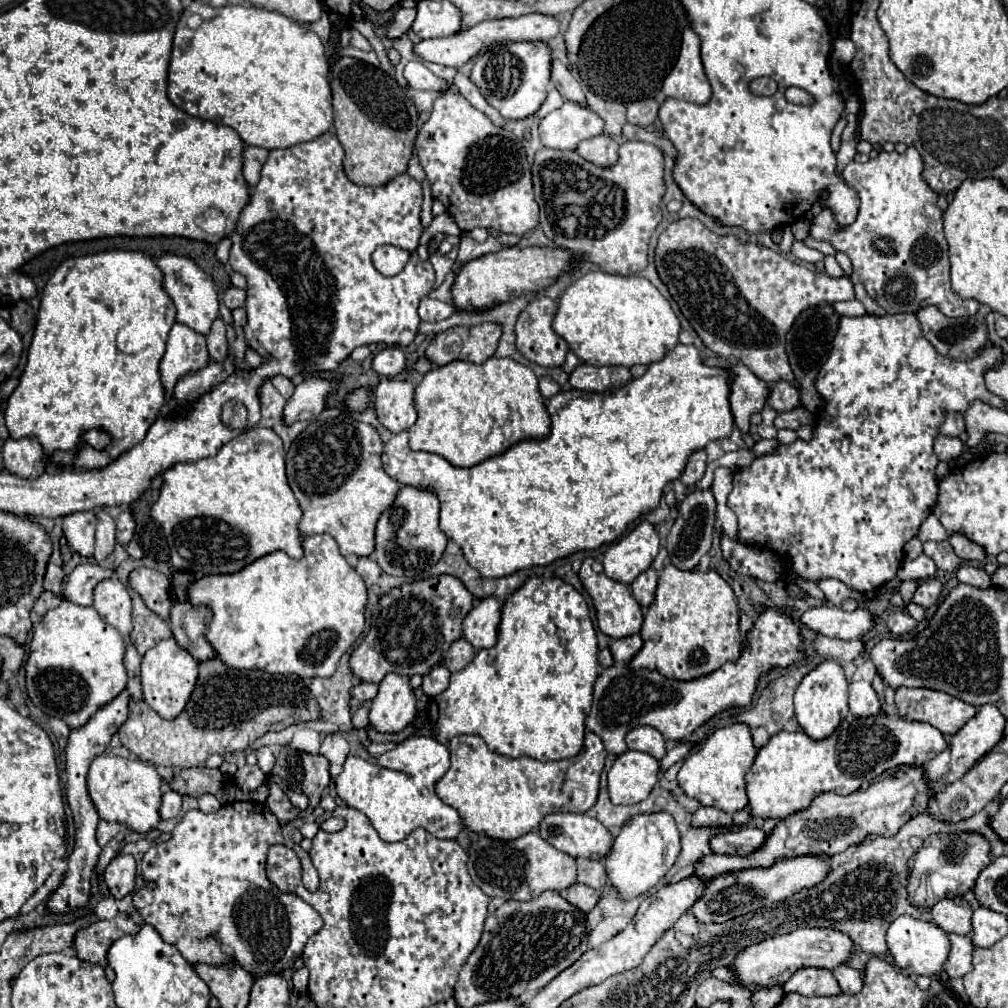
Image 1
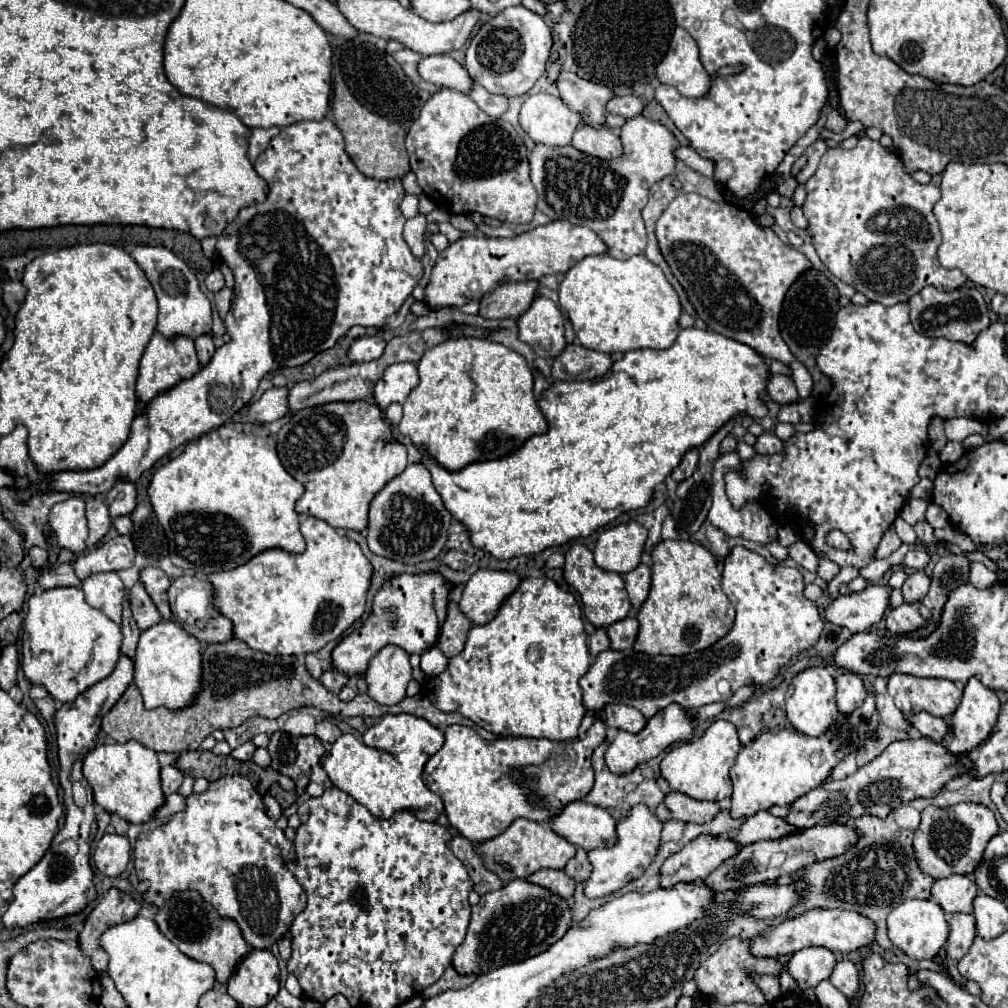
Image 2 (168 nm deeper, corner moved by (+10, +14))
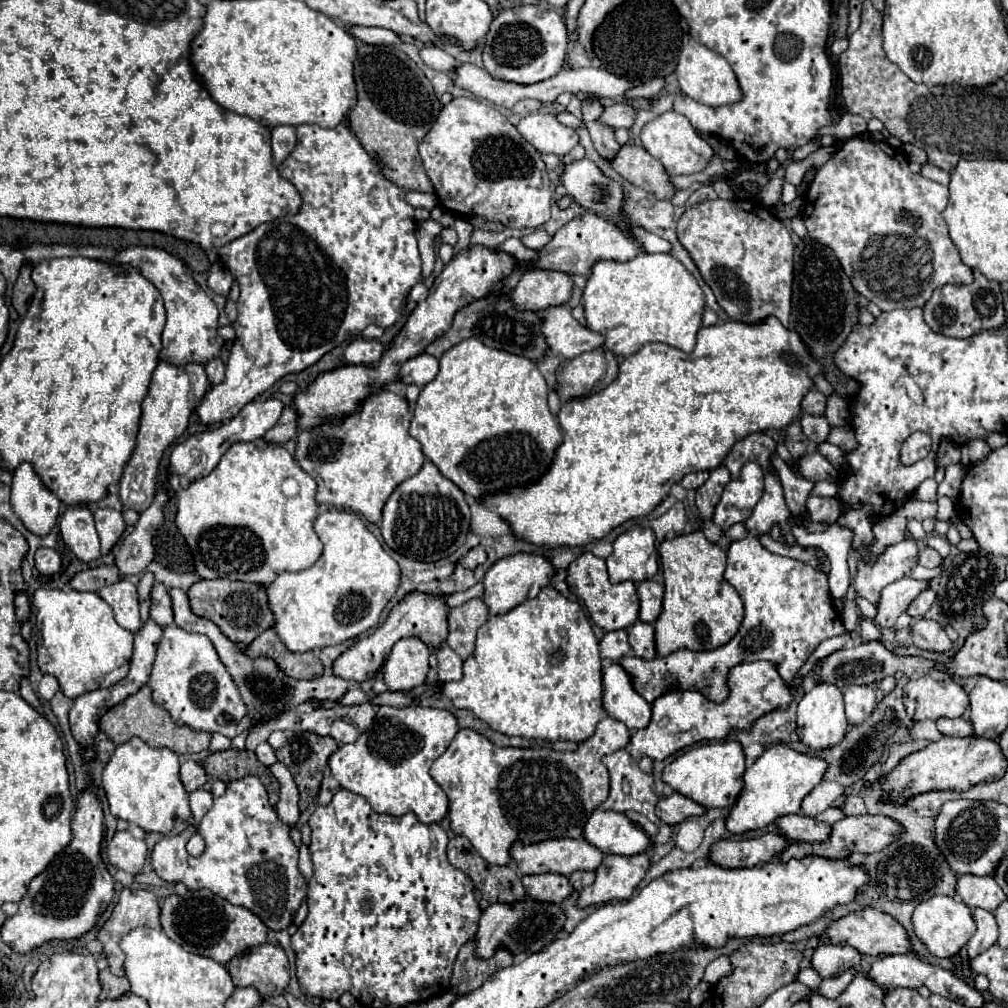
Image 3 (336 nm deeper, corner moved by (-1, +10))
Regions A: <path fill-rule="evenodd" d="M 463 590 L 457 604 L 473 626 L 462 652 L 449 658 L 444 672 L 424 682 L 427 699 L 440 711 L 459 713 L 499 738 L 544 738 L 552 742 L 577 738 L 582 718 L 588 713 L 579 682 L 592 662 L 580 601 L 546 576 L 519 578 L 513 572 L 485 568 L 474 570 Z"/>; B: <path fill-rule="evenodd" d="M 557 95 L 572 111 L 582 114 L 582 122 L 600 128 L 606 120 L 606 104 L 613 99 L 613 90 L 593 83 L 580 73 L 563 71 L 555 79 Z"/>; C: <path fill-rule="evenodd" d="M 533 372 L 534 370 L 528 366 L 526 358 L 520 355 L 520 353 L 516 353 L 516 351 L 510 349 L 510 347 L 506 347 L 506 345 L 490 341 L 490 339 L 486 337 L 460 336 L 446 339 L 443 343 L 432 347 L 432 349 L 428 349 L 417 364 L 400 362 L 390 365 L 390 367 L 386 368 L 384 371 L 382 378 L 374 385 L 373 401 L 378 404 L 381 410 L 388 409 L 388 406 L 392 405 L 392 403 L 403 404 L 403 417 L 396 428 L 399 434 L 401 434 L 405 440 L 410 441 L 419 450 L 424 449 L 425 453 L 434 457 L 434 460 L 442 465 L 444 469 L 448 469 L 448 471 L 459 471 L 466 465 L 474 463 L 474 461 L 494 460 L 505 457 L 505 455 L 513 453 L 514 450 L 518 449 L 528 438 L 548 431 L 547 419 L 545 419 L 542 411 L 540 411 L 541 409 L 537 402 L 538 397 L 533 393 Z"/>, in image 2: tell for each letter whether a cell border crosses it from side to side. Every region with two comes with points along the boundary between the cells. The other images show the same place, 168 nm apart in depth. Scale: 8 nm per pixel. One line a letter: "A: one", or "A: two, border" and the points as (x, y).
A: two, border (521, 578), (515, 589), (501, 603), (495, 615), (488, 622), (473, 626)
B: one
C: two, border (417, 364), (418, 383), (407, 395), (403, 404)

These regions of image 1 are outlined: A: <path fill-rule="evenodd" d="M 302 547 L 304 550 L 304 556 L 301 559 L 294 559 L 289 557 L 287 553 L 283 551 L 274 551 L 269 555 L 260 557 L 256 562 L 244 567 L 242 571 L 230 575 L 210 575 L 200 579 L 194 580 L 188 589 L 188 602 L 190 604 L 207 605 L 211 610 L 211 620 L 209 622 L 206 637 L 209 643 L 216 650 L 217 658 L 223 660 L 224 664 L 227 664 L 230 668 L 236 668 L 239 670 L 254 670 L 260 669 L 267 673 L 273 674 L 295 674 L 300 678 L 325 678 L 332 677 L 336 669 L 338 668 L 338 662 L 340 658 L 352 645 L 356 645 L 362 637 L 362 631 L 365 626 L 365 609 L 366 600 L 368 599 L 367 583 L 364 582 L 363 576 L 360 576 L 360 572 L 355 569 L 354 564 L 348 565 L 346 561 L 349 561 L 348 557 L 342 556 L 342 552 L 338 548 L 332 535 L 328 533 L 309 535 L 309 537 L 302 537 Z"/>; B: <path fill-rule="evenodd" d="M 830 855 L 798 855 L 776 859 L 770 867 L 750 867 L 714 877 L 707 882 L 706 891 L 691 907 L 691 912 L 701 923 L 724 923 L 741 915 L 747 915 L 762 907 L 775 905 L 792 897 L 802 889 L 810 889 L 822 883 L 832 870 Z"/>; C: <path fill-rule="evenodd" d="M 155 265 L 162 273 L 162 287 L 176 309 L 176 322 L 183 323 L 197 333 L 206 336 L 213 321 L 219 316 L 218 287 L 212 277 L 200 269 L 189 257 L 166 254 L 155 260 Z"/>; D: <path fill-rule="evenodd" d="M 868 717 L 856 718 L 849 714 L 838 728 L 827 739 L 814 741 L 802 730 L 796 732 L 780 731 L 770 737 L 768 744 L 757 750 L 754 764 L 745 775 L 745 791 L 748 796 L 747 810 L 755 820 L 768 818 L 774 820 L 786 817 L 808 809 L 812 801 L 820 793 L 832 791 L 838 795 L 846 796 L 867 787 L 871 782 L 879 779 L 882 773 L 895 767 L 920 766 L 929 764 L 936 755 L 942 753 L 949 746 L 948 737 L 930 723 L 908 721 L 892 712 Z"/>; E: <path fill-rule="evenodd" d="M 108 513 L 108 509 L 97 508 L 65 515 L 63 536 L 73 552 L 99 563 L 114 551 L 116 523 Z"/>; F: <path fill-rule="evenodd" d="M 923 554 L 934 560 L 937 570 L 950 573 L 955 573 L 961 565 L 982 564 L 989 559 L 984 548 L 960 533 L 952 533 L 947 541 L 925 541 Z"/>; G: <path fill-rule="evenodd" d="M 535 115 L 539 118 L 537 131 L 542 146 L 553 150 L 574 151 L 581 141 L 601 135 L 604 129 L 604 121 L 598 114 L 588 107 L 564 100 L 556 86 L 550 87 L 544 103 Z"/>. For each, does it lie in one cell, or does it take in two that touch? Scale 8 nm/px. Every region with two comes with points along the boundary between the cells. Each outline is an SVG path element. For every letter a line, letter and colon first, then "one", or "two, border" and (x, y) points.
A: one
B: one
C: one
D: one
E: two, border (95, 510), (96, 526), (94, 530), (92, 559)
F: two, border (948, 540), (953, 550), (967, 562)
G: two, border (564, 100), (557, 108), (548, 112), (539, 120)

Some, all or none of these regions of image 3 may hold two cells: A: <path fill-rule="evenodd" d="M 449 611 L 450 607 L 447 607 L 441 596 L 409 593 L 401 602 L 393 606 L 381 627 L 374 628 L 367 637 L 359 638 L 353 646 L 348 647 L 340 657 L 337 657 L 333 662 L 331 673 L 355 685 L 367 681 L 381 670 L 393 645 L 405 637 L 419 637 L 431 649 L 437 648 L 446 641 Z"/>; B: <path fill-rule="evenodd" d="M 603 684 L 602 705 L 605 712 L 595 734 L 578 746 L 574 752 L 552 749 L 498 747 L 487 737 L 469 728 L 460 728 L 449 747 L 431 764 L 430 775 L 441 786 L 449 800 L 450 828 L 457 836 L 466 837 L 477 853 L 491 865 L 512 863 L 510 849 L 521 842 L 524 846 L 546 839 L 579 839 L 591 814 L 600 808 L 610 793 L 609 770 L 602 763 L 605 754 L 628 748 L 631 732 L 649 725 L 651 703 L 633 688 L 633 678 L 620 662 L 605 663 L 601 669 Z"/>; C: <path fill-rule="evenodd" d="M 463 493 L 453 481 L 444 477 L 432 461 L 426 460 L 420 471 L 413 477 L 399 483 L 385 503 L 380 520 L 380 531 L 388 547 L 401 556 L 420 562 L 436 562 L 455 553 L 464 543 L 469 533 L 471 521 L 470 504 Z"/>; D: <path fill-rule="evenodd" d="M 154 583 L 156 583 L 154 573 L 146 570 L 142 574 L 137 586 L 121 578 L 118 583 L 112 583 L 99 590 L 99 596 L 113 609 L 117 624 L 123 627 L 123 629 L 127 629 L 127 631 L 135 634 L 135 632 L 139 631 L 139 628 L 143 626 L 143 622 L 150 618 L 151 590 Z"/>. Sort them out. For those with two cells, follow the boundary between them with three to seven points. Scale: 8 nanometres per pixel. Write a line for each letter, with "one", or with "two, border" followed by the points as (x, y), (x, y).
A: one
B: two, border (605, 715), (614, 716), (631, 731)
C: one
D: two, border (136, 586), (139, 617), (142, 622)

